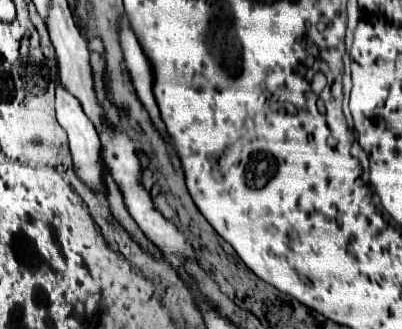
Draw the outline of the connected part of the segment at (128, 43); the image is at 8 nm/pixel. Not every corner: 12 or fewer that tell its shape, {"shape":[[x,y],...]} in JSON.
{"shape":[[127,19],[121,49],[139,101],[153,125],[165,133],[153,97],[153,71]]}

